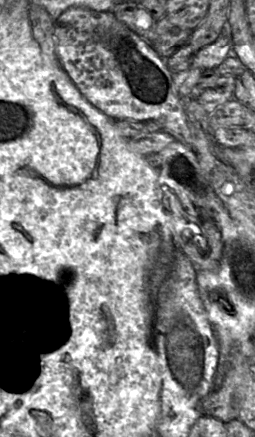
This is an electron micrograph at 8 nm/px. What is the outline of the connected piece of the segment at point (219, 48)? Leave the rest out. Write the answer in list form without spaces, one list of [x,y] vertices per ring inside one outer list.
[[[226,22],[218,38],[195,53],[190,67],[202,70],[212,69],[224,63],[232,53],[231,29]]]

